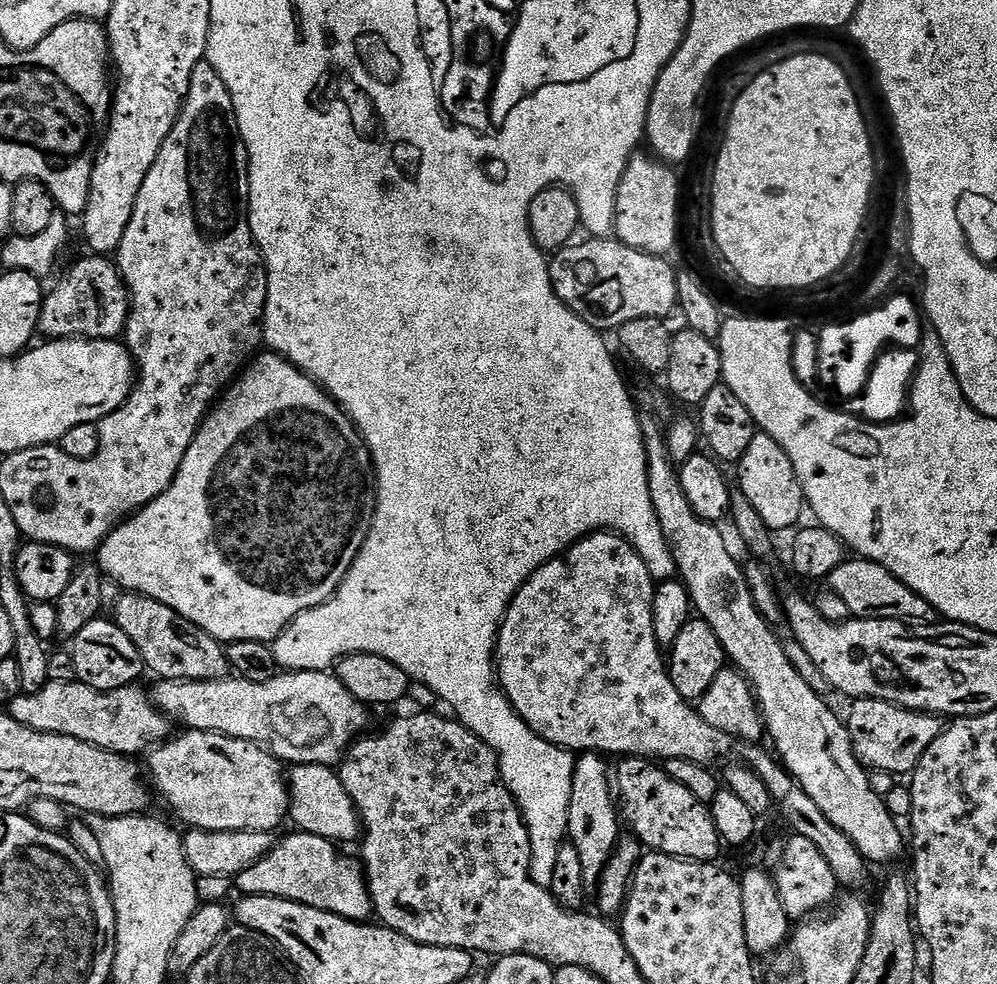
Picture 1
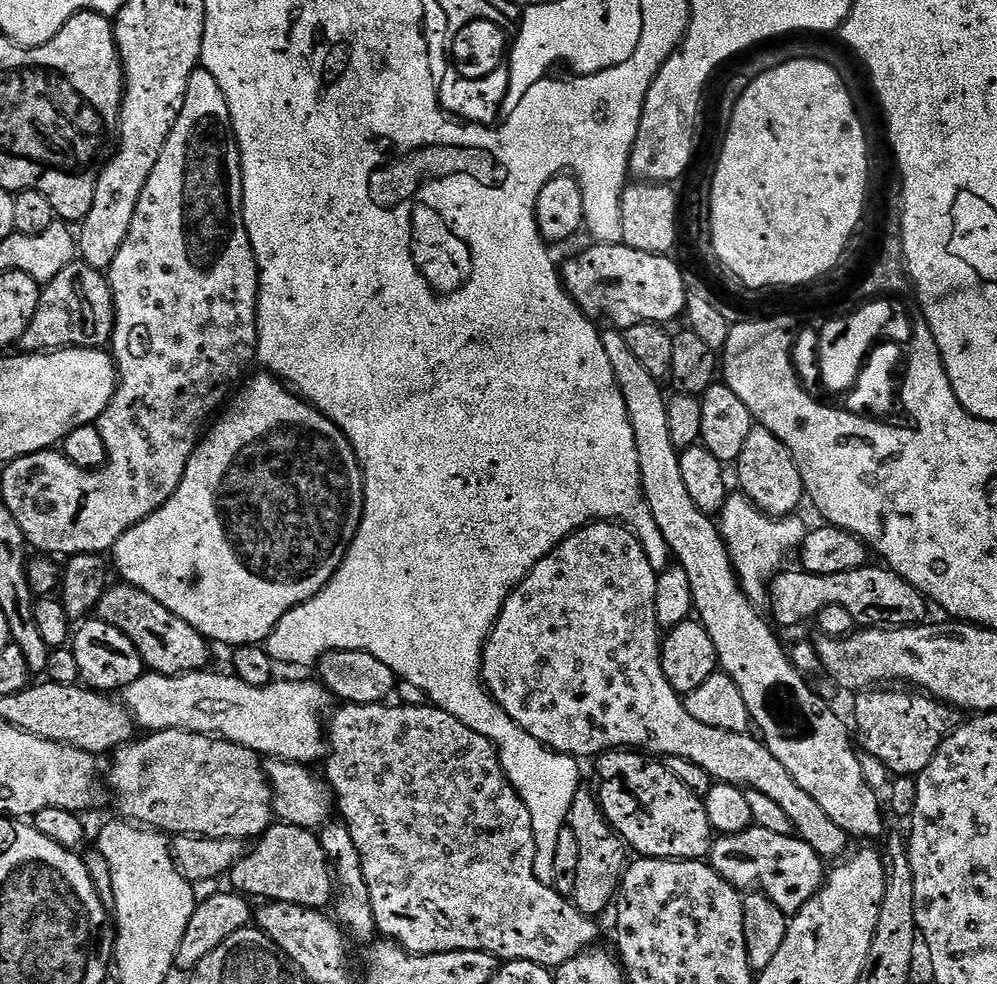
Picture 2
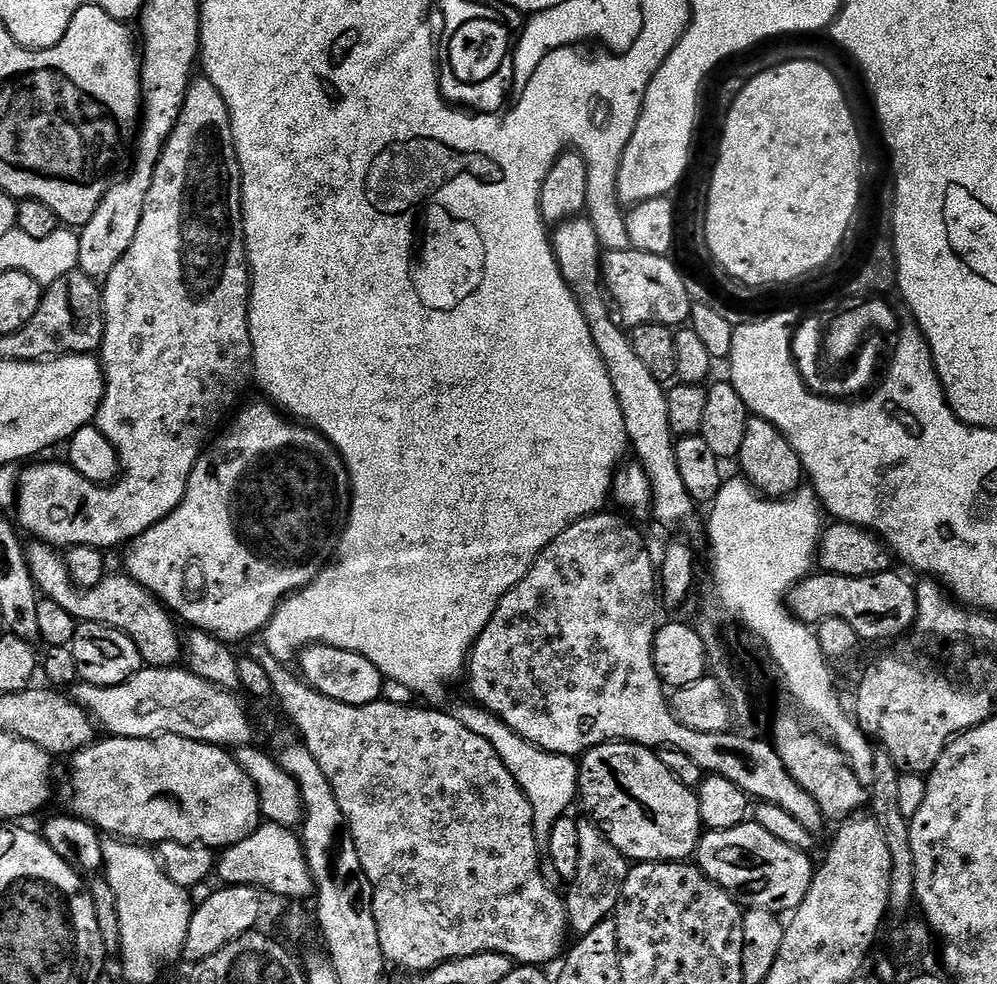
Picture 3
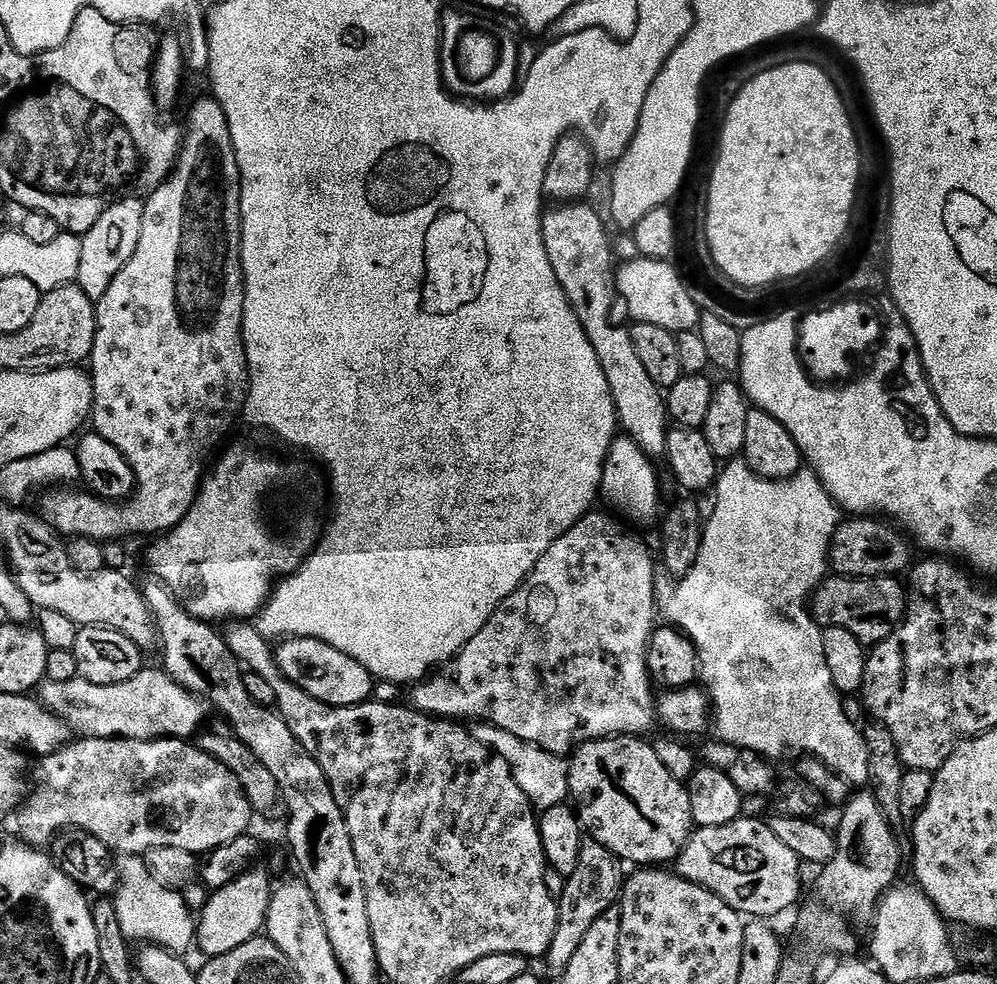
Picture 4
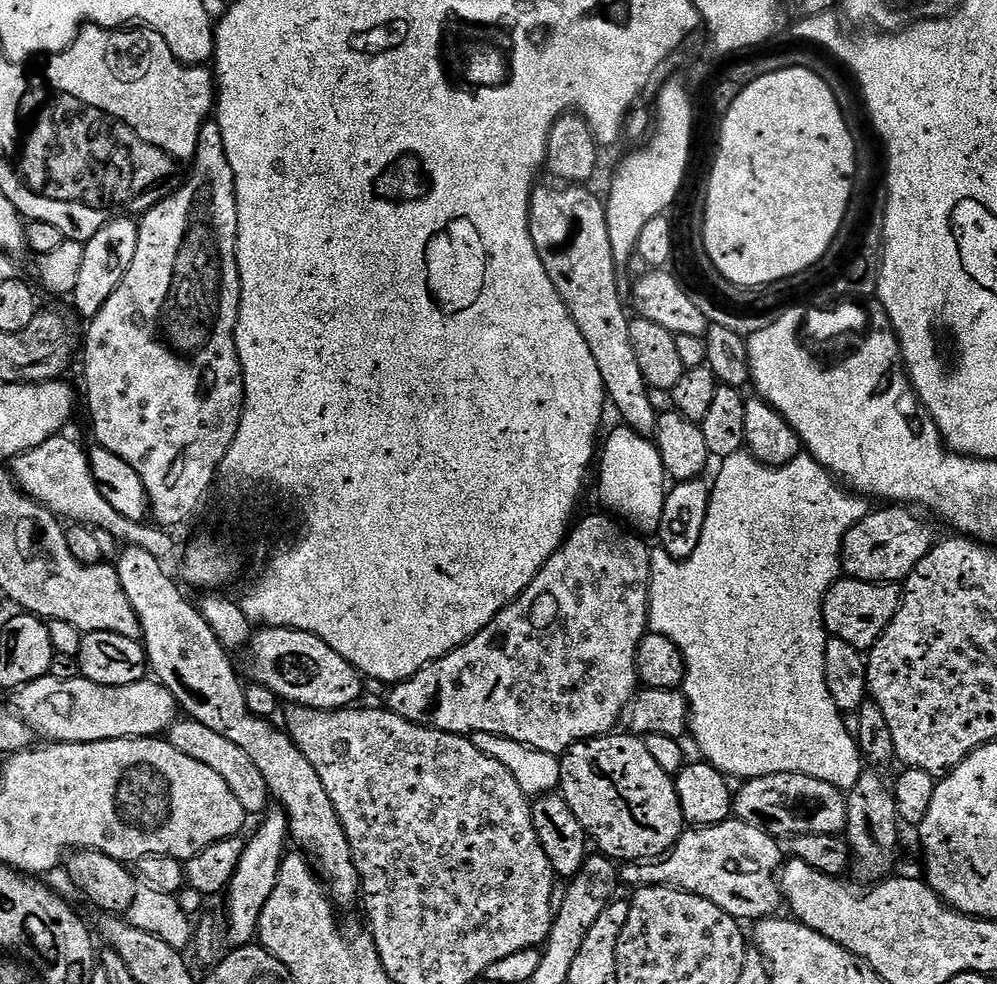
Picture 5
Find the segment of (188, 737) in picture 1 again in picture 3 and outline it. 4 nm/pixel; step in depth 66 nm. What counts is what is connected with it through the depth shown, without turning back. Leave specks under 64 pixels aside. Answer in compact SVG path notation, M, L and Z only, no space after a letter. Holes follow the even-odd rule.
M174 734L153 736L151 740L113 735L104 739L108 740L97 739L71 757L73 776L70 812L87 820L105 837L145 846L182 842L223 850L231 844L242 842L242 838L260 827L262 817L258 790L229 749Z

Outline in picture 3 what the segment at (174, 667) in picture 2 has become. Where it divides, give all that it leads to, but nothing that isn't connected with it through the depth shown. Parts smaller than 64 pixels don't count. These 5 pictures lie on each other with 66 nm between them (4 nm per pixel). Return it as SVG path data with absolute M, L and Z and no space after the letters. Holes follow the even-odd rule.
M32 542L27 545L28 566L37 589L45 600L53 600L70 610L78 622L85 624L105 624L130 638L138 646L141 661L150 668L170 668L182 660L182 640L176 637L176 626L167 608L152 593L131 576L105 575L104 581L93 588L83 590L68 579L68 566L65 557L51 544Z

